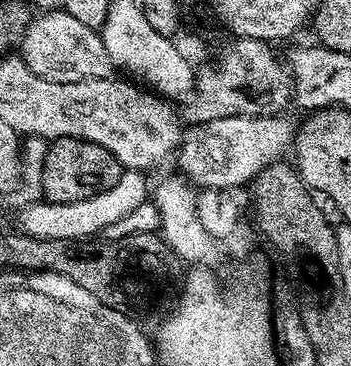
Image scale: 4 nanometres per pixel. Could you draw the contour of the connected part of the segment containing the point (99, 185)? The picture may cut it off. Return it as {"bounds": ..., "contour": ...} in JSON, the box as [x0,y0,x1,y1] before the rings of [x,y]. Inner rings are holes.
{"bounds":[41,139,123,203],"contour":[[[56,139],[49,144],[47,156],[44,157],[43,181],[41,194],[48,203],[68,203],[70,201],[84,201],[86,197],[92,197],[112,185],[122,176],[123,168],[116,161],[108,149],[96,145],[87,139]]]}

